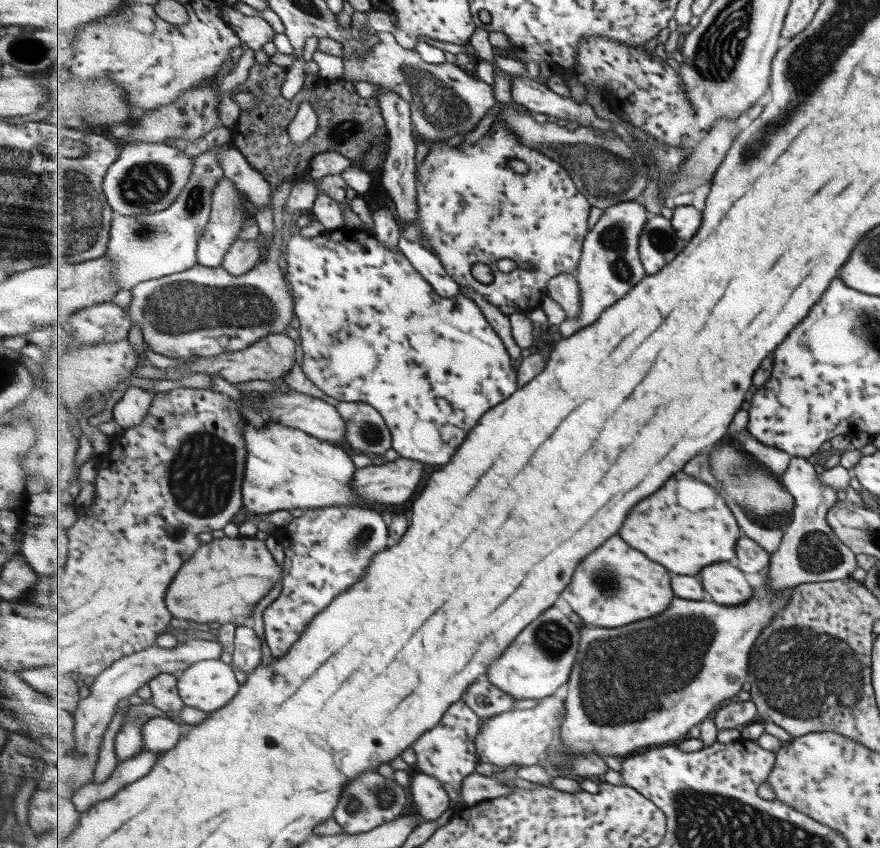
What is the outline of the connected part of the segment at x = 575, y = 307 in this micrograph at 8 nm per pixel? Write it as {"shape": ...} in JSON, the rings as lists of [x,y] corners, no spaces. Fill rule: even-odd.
{"shape":[[[559,273],[550,282],[548,295],[563,308],[567,320],[581,316],[581,290],[574,273]]]}

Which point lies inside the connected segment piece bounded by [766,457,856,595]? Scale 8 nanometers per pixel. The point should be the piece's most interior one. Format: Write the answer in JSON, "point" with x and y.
{"point":[809,551]}

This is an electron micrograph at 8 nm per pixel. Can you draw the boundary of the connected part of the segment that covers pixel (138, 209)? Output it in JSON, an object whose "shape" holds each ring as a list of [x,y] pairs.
{"shape":[[[135,142],[121,148],[117,162],[110,166],[104,190],[114,213],[141,216],[169,208],[190,182],[195,159],[187,152],[163,142]]]}

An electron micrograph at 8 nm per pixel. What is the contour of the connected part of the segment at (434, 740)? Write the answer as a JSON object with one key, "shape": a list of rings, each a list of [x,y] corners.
{"shape":[[[457,701],[447,710],[439,725],[431,729],[431,732],[423,733],[423,737],[419,737],[419,741],[413,745],[412,749],[417,754],[416,766],[424,773],[435,775],[445,785],[452,801],[462,801],[461,784],[477,770],[477,763],[480,762],[475,738],[479,734],[482,720],[465,701]]]}

